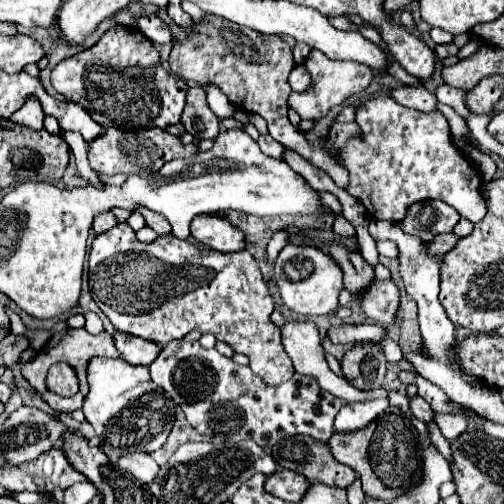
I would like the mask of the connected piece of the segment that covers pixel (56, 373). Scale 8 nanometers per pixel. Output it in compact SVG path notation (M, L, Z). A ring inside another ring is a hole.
M55 364L47 374L47 388L61 396L73 396L79 390L77 374L69 364Z

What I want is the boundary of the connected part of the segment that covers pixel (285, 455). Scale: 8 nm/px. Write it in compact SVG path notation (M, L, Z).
M311 436L285 438L285 442L273 446L271 454L281 468L293 470L311 482L349 488L357 480L349 466L333 458L327 442L317 442Z

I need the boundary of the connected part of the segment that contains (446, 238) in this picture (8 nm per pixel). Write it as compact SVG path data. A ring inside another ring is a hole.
M446 233L436 236L429 244L429 252L433 256L443 256L449 252L459 241L459 237L454 233Z

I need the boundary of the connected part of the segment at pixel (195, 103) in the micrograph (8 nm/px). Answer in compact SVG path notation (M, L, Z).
M189 88L181 122L189 134L199 138L217 138L221 130L217 116L207 106L203 88Z

